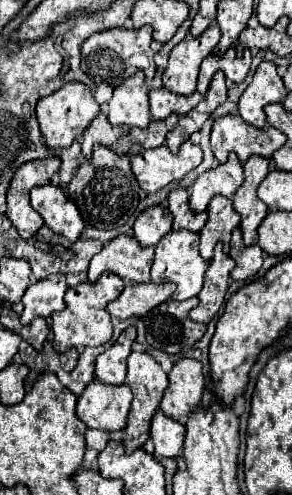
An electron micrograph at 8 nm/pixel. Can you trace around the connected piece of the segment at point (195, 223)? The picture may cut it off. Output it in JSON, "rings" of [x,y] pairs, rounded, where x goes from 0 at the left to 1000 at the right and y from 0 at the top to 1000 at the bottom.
{"rings":[[[623,378],[582,386],[575,422],[582,422],[589,438],[596,438],[596,451],[589,451],[596,467],[644,463],[644,467],[671,467],[678,471],[705,455],[712,434],[651,426],[651,418],[644,418],[644,386],[623,382]]]}

